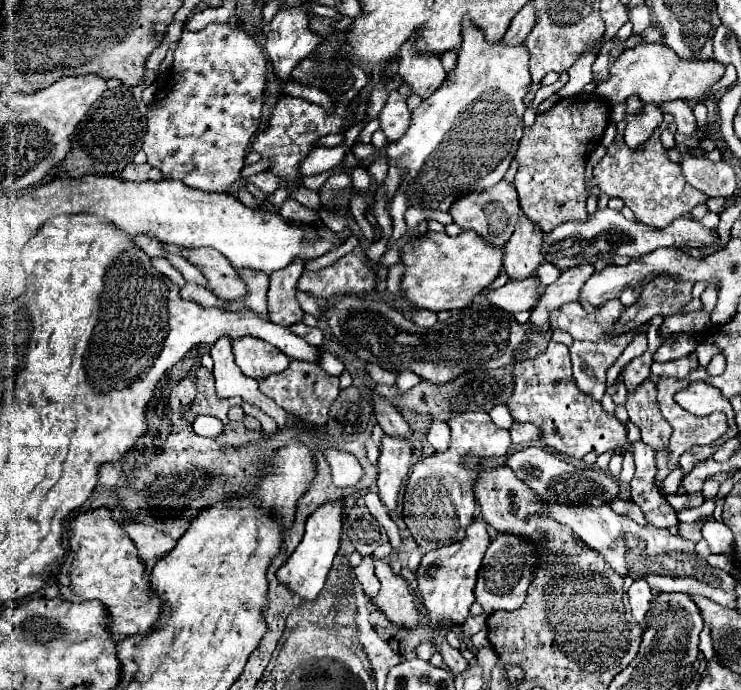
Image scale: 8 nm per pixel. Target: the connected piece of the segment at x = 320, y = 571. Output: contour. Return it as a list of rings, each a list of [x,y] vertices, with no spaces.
[[[344,497],[328,501],[328,503],[322,503],[322,507],[316,509],[308,517],[308,521],[306,521],[306,533],[304,533],[300,545],[288,557],[288,561],[284,563],[284,567],[278,571],[278,579],[284,581],[284,585],[292,587],[304,601],[314,601],[316,599],[316,595],[324,587],[328,571],[332,569],[332,561],[334,561],[338,545],[340,545],[342,509],[344,509]]]

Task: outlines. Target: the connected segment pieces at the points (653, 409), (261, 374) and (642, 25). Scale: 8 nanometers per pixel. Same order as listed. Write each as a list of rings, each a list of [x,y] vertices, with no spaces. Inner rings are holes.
[[[650,379],[640,383],[632,393],[626,393],[624,407],[630,415],[630,421],[640,427],[644,443],[648,443],[652,449],[668,445],[672,429],[668,421],[660,415],[656,385]]]
[[[252,335],[238,337],[232,343],[232,349],[234,349],[236,365],[242,369],[244,375],[254,379],[264,379],[272,373],[280,373],[290,363],[288,355],[284,355],[280,349]]]
[[[636,7],[636,11],[632,11],[630,15],[630,23],[634,25],[634,35],[640,35],[646,27],[650,27],[650,11],[648,7]]]

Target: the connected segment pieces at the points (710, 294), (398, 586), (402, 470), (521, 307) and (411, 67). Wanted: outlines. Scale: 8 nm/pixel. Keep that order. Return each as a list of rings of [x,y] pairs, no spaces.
[[[708,285],[708,289],[702,293],[700,301],[702,301],[702,305],[704,305],[702,309],[704,309],[708,315],[712,315],[714,305],[716,305],[716,289],[714,289],[714,285]]]
[[[376,559],[374,565],[376,565],[376,577],[382,583],[380,595],[376,597],[380,613],[384,613],[394,627],[414,629],[418,625],[418,611],[406,581],[400,575],[396,575],[386,561]]]
[[[388,437],[382,439],[378,459],[378,491],[388,511],[396,509],[400,487],[410,473],[410,457],[412,449],[408,447],[408,443],[400,443],[398,439]]]
[[[532,277],[520,283],[506,283],[496,291],[484,289],[484,293],[492,305],[508,313],[518,313],[518,311],[532,311],[536,307],[542,295],[542,287],[540,287],[540,279]]]
[[[408,39],[400,47],[398,55],[398,75],[404,83],[422,99],[432,95],[444,81],[446,71],[440,63],[438,53],[420,53],[416,49],[416,39]]]

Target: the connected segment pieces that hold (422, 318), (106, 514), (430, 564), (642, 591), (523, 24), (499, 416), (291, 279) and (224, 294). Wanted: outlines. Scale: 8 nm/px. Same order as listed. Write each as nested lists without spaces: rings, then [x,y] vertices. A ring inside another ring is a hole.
[[[416,309],[416,311],[412,311],[412,321],[414,321],[416,325],[428,329],[428,327],[436,325],[438,315],[436,315],[434,311],[428,311],[428,309]]]
[[[100,507],[88,513],[80,513],[70,521],[70,546],[72,553],[69,553],[66,562],[62,565],[62,571],[58,575],[60,593],[66,601],[86,601],[86,599],[98,599],[108,607],[108,613],[112,617],[112,633],[116,635],[144,635],[152,629],[156,619],[160,619],[162,601],[158,595],[154,595],[152,583],[146,581],[146,567],[132,543],[132,539],[124,533],[122,525],[114,521],[112,511],[108,507]]]
[[[480,519],[468,527],[466,537],[462,541],[428,551],[422,557],[420,567],[416,569],[416,581],[418,581],[418,595],[422,597],[422,603],[426,607],[426,617],[432,627],[438,627],[442,623],[460,625],[470,615],[470,605],[474,603],[474,585],[484,551],[488,547],[488,539],[490,535],[486,531],[486,523]]]
[[[636,579],[632,587],[628,589],[628,597],[630,597],[630,607],[632,607],[632,617],[642,625],[644,615],[650,607],[650,599],[652,599],[652,591],[648,583],[644,579]]]
[[[526,3],[518,13],[516,17],[512,19],[506,35],[504,35],[504,43],[510,43],[510,45],[518,45],[522,43],[528,33],[532,31],[534,27],[534,21],[536,21],[536,11],[534,11],[534,3]]]
[[[504,404],[494,406],[490,410],[489,415],[492,421],[500,428],[510,429],[513,424],[510,411],[508,411],[508,408]]]
[[[296,259],[288,267],[278,269],[270,275],[270,289],[268,289],[268,315],[272,323],[282,327],[290,327],[300,323],[304,311],[296,299],[296,283],[300,273],[304,271],[304,261]]]
[[[210,247],[200,251],[184,251],[182,257],[186,257],[192,265],[196,265],[204,277],[208,279],[208,289],[224,299],[224,301],[238,301],[248,295],[246,283],[240,279],[238,271],[220,255],[218,251],[212,251]]]

